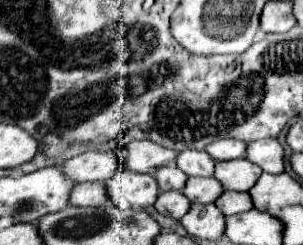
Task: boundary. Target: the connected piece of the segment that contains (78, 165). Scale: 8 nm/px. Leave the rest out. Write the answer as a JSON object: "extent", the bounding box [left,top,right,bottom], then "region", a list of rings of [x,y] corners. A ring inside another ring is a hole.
{"extent":[62,151,118,183],"region":[[[86,151],[64,161],[62,171],[74,183],[86,181],[108,181],[118,171],[118,157],[106,151]]]}

